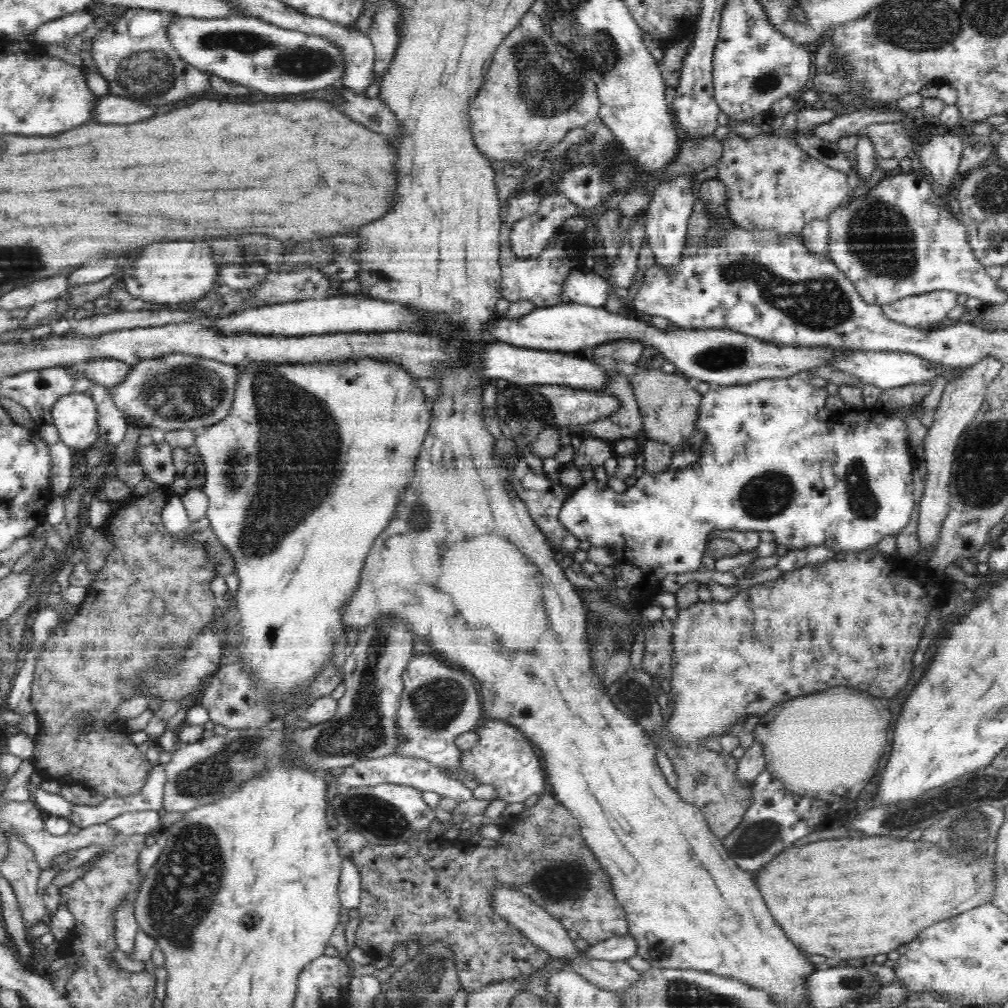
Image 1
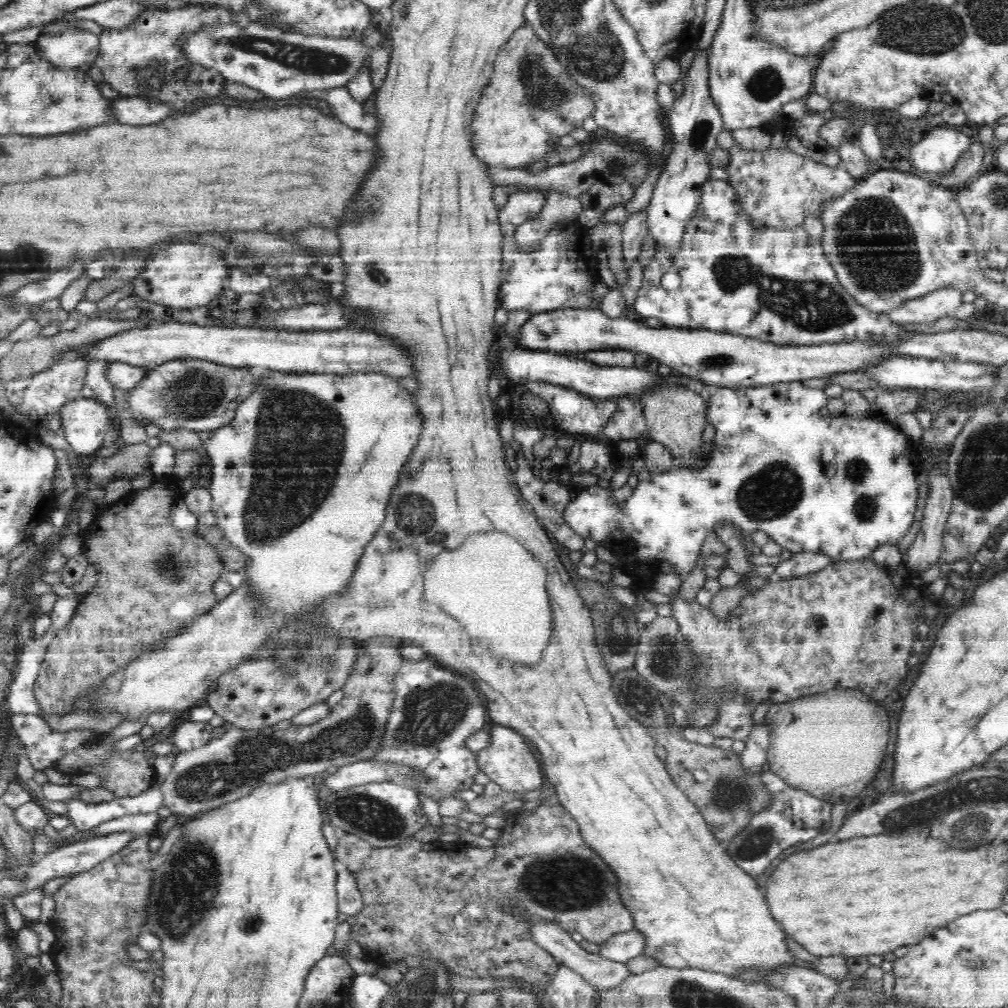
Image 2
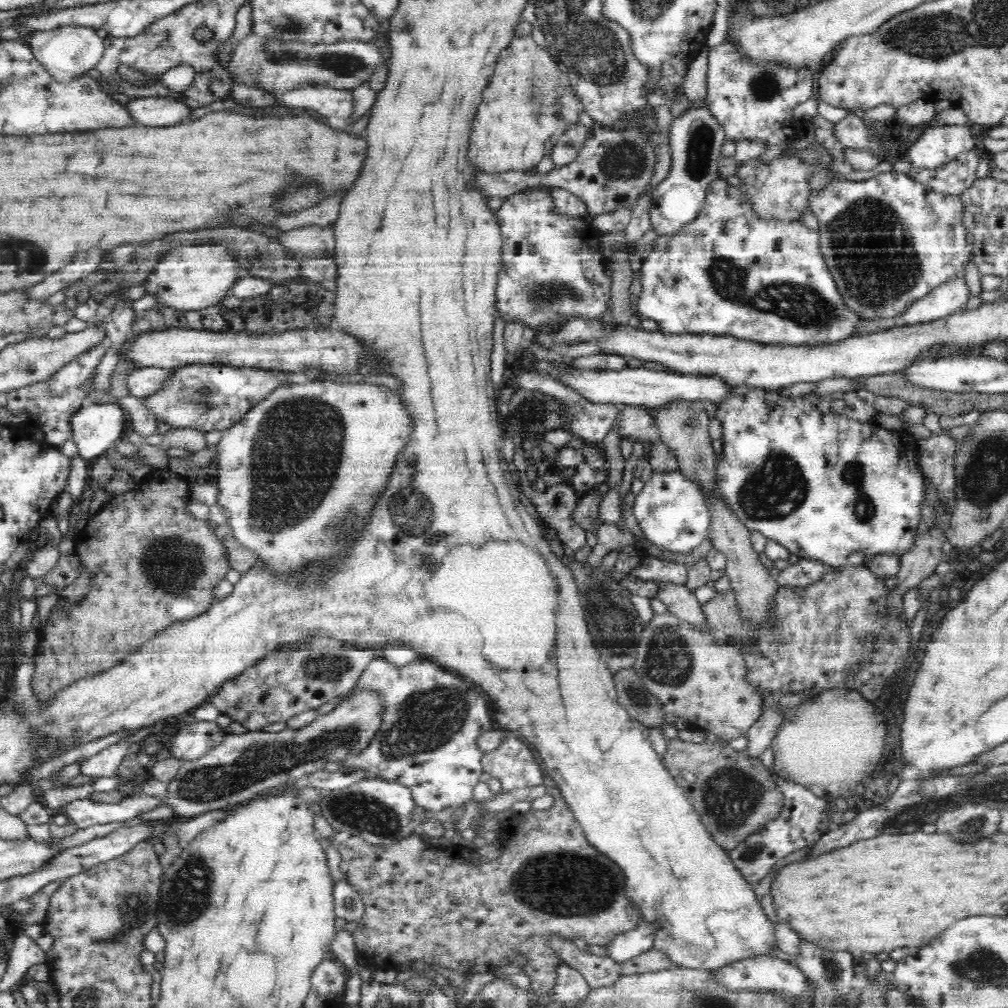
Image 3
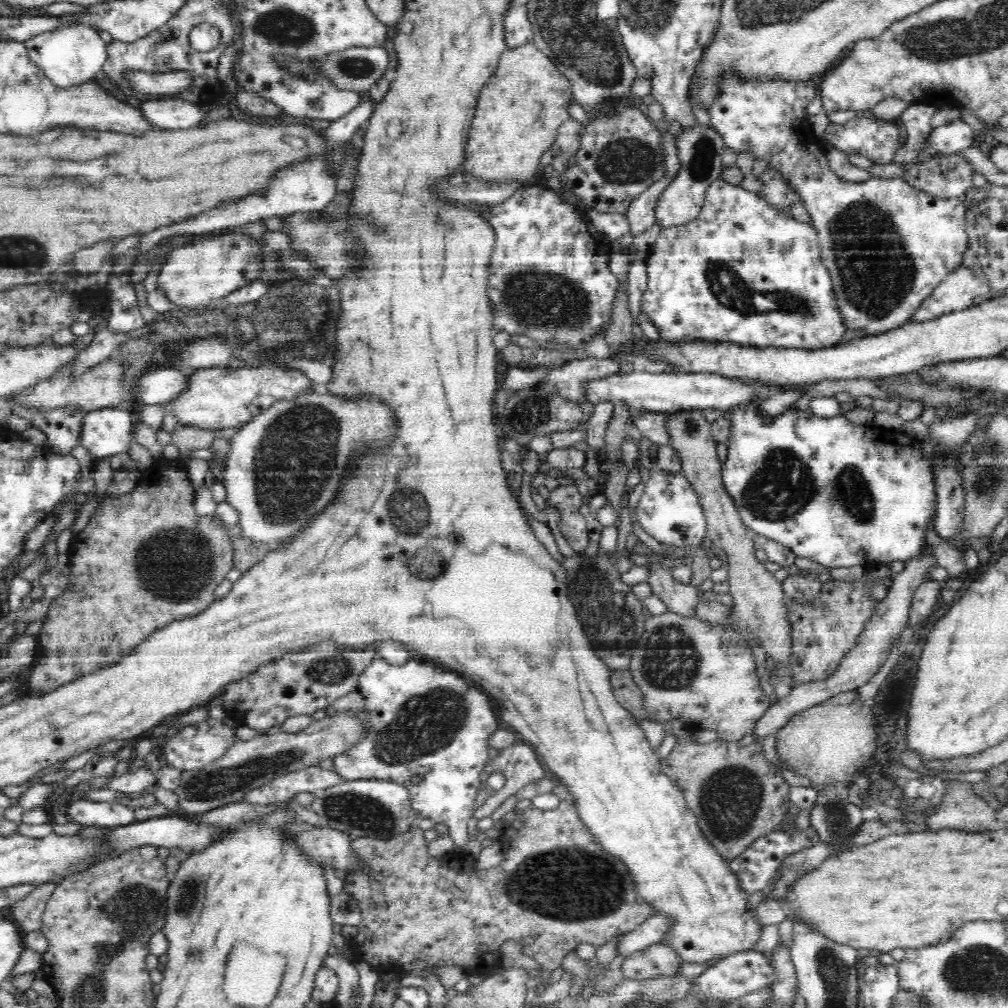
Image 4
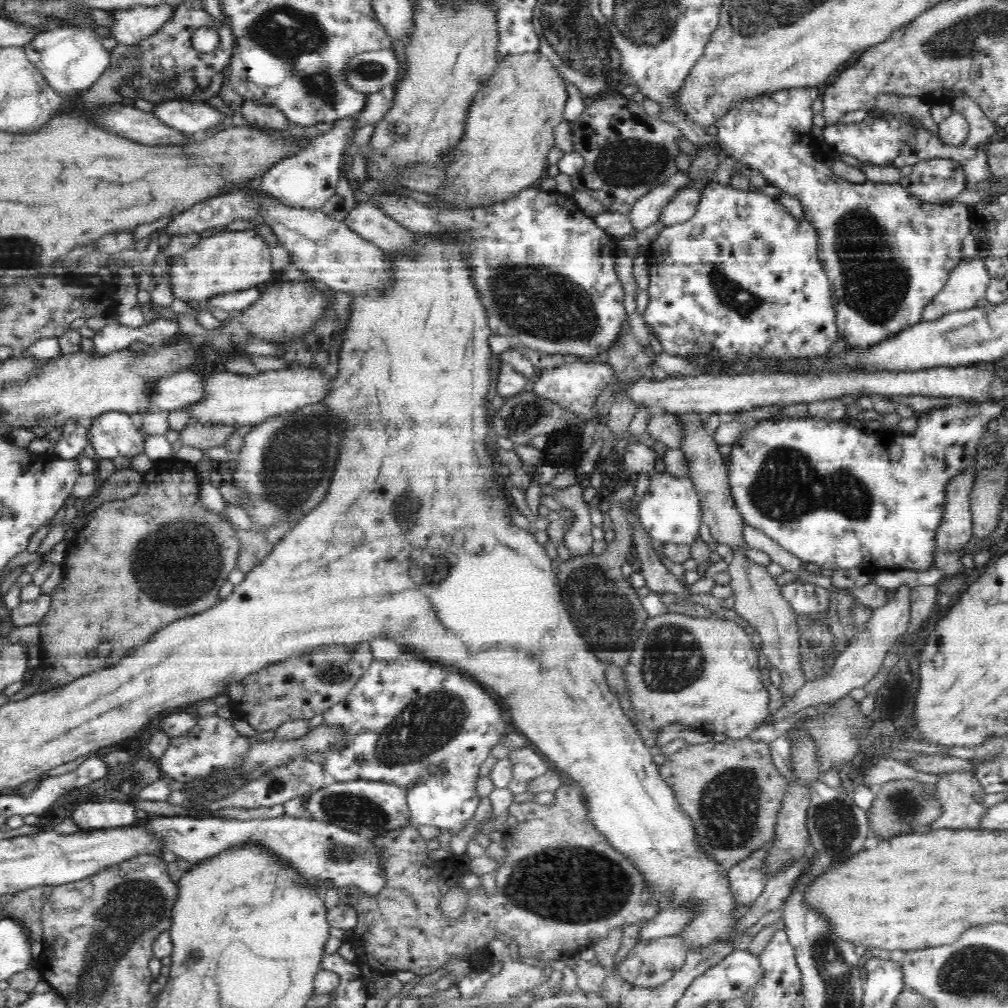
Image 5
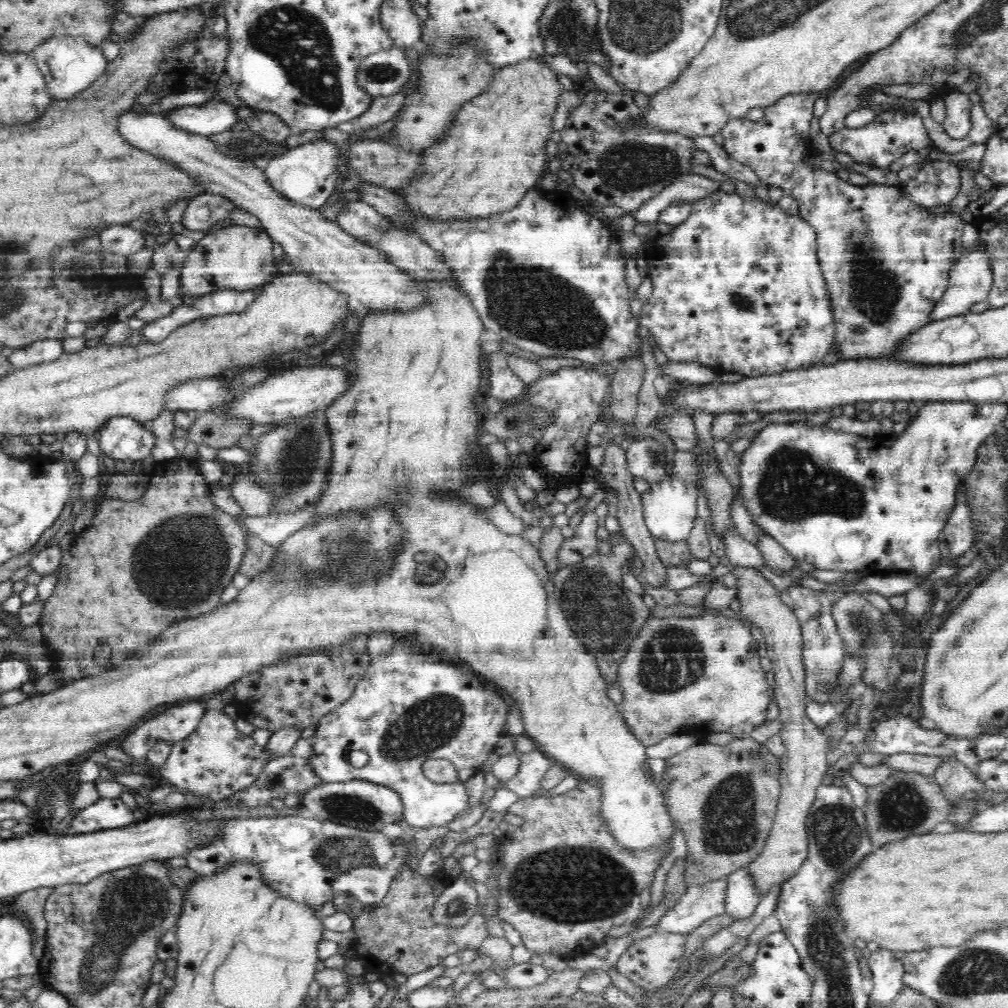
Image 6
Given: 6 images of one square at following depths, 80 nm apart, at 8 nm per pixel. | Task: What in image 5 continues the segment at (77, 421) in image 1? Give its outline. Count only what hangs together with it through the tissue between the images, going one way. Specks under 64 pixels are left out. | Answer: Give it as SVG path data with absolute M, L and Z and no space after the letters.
M104 413L89 425L97 460L136 456L145 450L146 434L138 432L140 428L134 426L128 413Z

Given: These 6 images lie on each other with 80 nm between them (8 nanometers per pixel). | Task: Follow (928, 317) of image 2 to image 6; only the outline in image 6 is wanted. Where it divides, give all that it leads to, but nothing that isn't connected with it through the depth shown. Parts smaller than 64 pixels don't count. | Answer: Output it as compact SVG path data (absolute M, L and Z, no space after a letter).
M976 242L972 251L964 251L950 270L948 286L940 302L936 304L932 317L934 320L940 320L949 316L965 315L973 304L987 300L992 283L993 272L990 268L989 256L986 254L985 246L981 242Z

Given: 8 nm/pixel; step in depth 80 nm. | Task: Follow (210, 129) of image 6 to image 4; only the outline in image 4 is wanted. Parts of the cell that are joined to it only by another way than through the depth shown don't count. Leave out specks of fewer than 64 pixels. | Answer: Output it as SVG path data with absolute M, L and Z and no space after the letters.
M170 97L143 101L139 109L153 126L166 130L186 130L200 126L208 112L208 109L192 102Z

